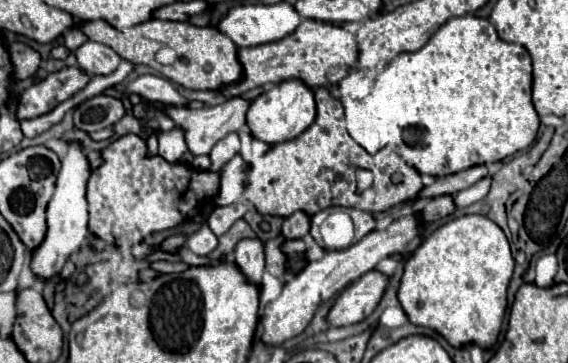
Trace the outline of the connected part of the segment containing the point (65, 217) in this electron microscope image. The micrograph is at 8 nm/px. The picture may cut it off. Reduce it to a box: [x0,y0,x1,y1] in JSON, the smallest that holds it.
[31,142,91,280]

